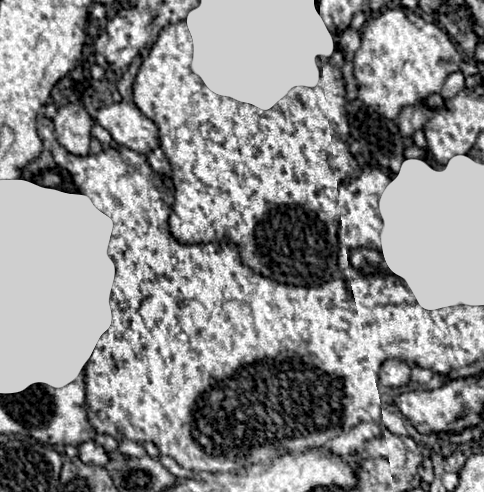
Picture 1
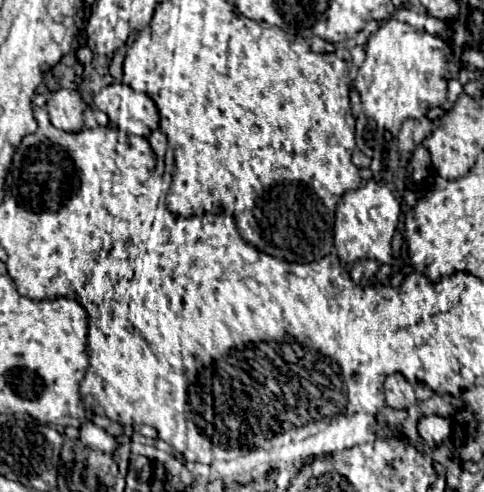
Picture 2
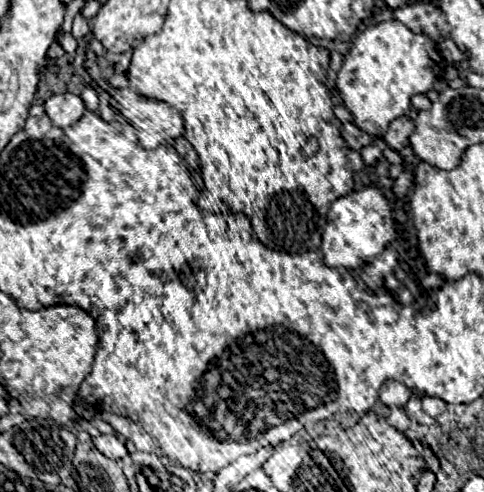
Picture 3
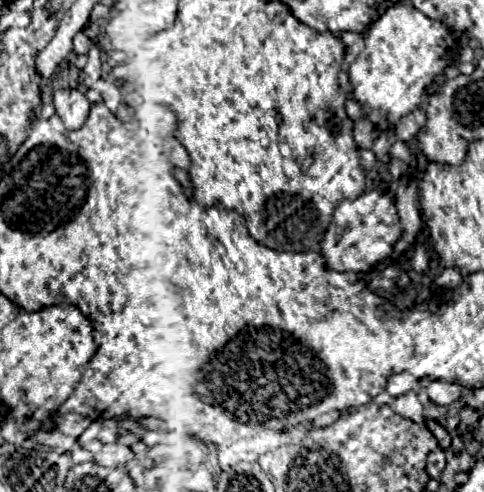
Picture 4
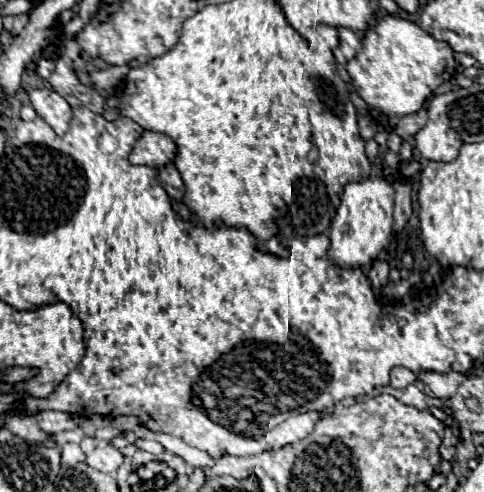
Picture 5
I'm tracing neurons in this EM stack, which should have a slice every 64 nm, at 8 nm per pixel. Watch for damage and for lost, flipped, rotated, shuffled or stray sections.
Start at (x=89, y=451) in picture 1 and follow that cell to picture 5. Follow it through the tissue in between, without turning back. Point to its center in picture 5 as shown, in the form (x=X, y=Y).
(x=105, y=459)

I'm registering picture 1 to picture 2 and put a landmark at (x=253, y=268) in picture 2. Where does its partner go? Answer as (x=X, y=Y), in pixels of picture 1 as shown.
(x=258, y=289)

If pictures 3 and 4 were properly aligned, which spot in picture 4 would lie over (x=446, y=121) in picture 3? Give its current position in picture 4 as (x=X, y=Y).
(x=458, y=113)

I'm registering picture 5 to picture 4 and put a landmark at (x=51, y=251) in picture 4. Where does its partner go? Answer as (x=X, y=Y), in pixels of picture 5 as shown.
(x=50, y=253)

